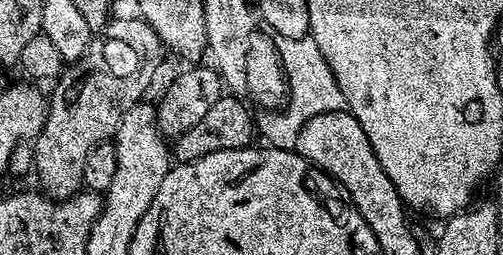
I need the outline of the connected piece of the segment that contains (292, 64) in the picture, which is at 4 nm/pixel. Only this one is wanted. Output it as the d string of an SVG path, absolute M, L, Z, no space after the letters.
M309 35L302 40L277 37L276 47L282 59L283 69L288 80L288 97L283 109L268 109L261 112L256 119L257 132L267 140L271 148L291 149L296 146L298 133L314 115L325 114L329 111L346 111L345 95L338 87L325 56L318 49Z

